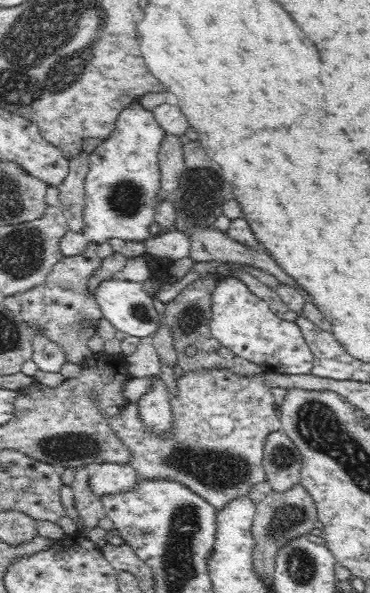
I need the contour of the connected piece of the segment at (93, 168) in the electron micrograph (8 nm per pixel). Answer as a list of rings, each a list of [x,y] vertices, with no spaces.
[[[141,104],[123,108],[115,121],[115,129],[103,144],[89,154],[90,169],[84,181],[84,228],[62,236],[62,254],[77,256],[89,245],[99,246],[111,239],[143,241],[151,237],[149,225],[155,221],[156,198],[160,192],[161,169],[158,146],[168,133],[155,120],[152,112]]]

